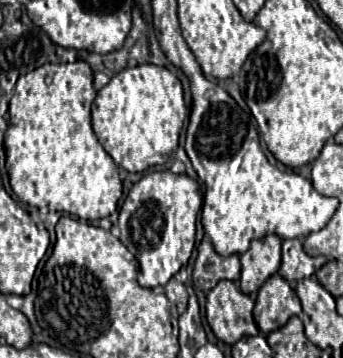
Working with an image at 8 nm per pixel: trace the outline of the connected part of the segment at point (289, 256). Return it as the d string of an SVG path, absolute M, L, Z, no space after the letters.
M285 239L282 244L279 275L289 283L311 277L324 263L323 258L312 257L303 251L301 239Z

